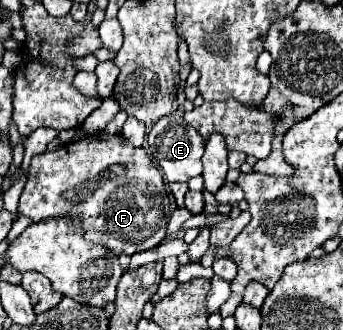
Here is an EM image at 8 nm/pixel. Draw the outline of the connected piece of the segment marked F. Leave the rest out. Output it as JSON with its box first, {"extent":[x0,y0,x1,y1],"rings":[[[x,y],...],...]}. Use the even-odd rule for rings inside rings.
{"extent":[19,134,171,256],"rings":[[[121,134],[107,136],[107,138],[87,138],[81,142],[65,144],[55,152],[39,154],[31,160],[29,180],[25,190],[19,198],[19,212],[29,216],[33,222],[41,222],[43,218],[57,218],[57,216],[71,216],[83,220],[85,240],[101,242],[117,256],[127,254],[133,256],[135,252],[151,250],[165,240],[167,224],[171,216],[169,198],[165,192],[165,184],[161,172],[155,168],[151,158],[143,148],[131,146]]]}

